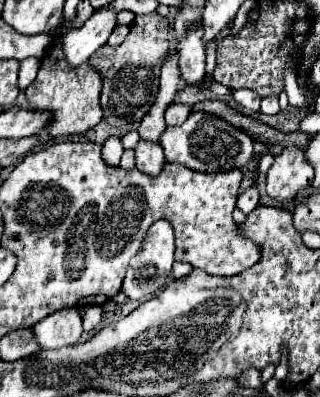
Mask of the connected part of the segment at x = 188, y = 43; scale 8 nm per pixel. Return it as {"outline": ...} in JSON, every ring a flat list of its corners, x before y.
{"outline":[[202,24,190,32,190,36,182,36,178,46,178,64,182,78,186,84,194,86,202,80,206,68,206,52,202,44]]}

